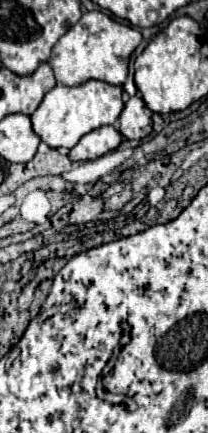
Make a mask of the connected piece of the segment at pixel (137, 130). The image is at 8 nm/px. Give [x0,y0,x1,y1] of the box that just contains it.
[119,96,153,140]

